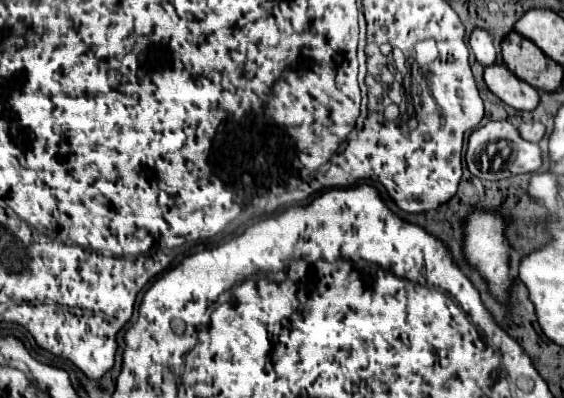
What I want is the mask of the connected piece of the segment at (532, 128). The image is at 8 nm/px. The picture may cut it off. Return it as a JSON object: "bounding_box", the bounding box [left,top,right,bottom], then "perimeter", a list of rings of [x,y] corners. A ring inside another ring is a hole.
{"bounding_box":[517,122,545,142],"perimeter":[[[523,122],[523,124],[519,124],[517,130],[519,130],[521,138],[527,142],[539,142],[545,134],[545,126],[539,122]]]}

